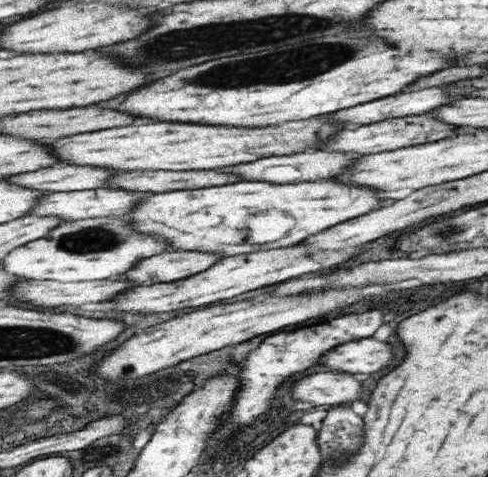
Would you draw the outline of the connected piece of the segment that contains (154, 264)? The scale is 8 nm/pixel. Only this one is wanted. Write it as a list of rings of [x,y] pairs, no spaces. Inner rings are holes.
[[[175,251],[175,253],[163,253],[145,259],[135,269],[127,273],[131,281],[137,285],[155,285],[155,283],[169,283],[180,281],[185,277],[191,277],[195,273],[205,271],[207,267],[213,267],[219,263],[223,255],[217,253],[203,253],[203,251]]]

